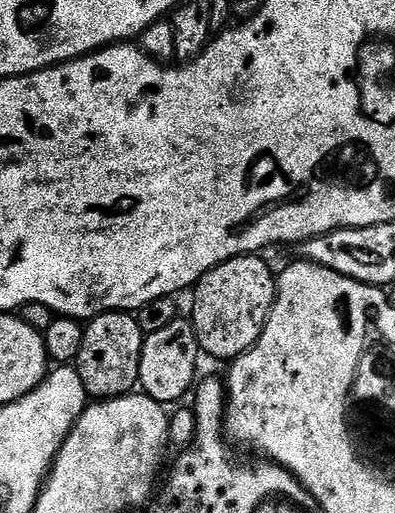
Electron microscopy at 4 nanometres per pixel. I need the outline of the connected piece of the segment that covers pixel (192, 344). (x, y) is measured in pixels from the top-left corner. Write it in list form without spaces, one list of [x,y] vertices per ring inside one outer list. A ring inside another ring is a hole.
[[[177,318],[157,330],[157,334],[149,334],[143,341],[141,350],[141,366],[139,367],[139,383],[142,395],[153,398],[164,406],[175,406],[183,395],[192,391],[196,383],[195,363],[201,357],[199,340],[195,336],[195,327],[190,319]]]

